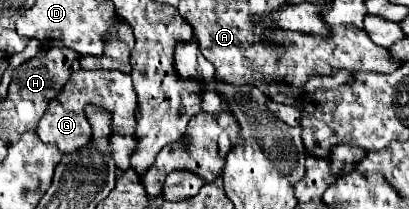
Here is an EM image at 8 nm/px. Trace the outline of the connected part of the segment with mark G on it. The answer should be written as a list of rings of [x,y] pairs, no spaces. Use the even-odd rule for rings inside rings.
[[[77,70],[71,74],[69,82],[63,86],[61,94],[57,98],[53,98],[43,114],[43,118],[39,120],[39,126],[37,126],[37,134],[39,138],[45,142],[45,144],[55,144],[59,146],[59,150],[63,154],[71,154],[87,144],[93,142],[93,134],[91,134],[91,124],[87,120],[87,114],[85,114],[85,108],[87,106],[97,106],[97,108],[103,108],[107,112],[111,112],[111,130],[113,134],[109,136],[109,154],[111,158],[115,160],[115,166],[119,170],[129,170],[129,162],[131,162],[131,154],[135,154],[137,150],[137,138],[135,138],[135,126],[137,126],[137,102],[135,102],[135,90],[133,90],[133,84],[131,84],[131,76],[129,74],[123,74],[121,70]]]

